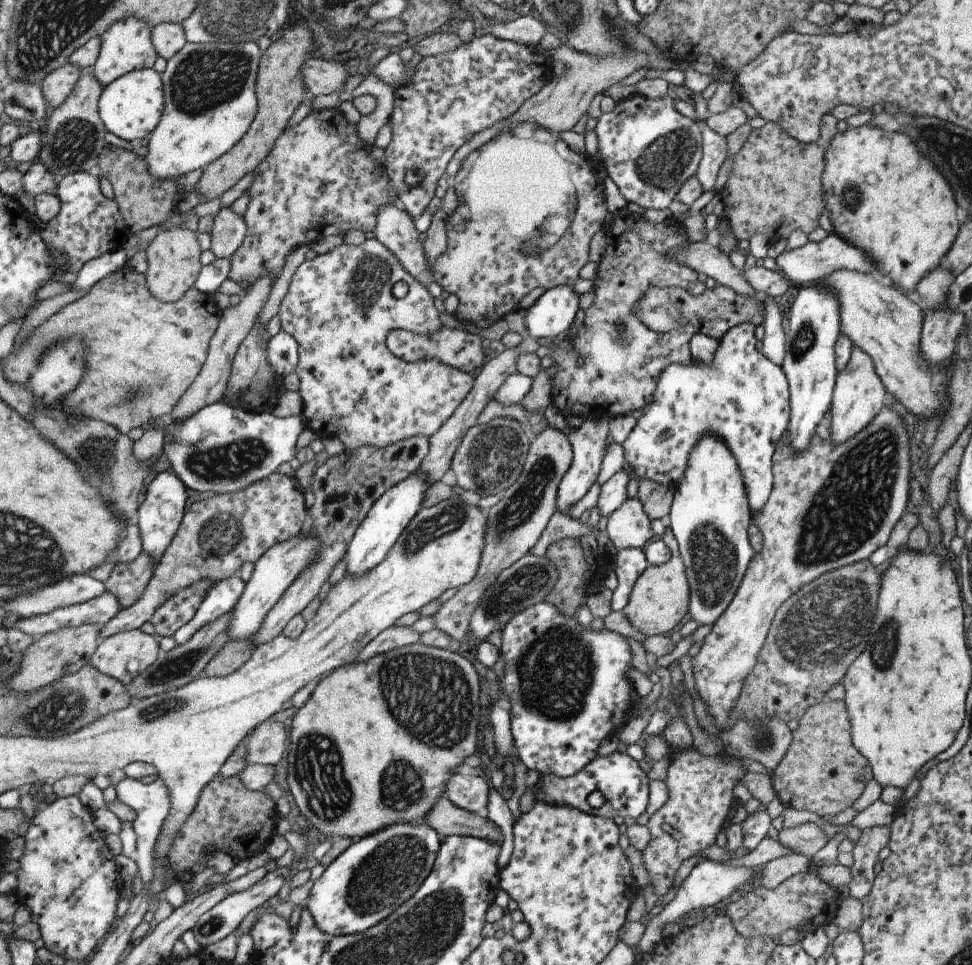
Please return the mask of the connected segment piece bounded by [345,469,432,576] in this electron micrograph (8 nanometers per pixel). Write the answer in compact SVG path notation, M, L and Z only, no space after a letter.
M419 470L411 472L401 483L389 488L371 507L366 518L355 532L355 537L348 545L348 567L345 575L360 575L383 561L389 548L398 540L400 533L422 508L430 482L419 475Z

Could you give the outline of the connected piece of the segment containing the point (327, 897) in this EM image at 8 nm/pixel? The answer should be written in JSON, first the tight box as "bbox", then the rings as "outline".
{"bbox":[307,822,441,936],"outline":[[[426,822],[394,823],[358,838],[314,881],[307,906],[318,928],[332,936],[353,935],[372,928],[404,904],[430,874],[441,845],[438,833]]]}

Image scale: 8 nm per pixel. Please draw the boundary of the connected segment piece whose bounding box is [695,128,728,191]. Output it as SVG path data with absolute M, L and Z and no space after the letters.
M710 128L703 129L703 157L695 175L705 191L714 187L714 182L716 182L716 177L727 158L727 154L728 142L726 142L726 137Z

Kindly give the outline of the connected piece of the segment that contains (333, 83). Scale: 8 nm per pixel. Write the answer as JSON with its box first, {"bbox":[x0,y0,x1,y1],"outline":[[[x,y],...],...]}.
{"bbox":[303,58,348,97],"outline":[[[308,58],[303,68],[303,81],[312,97],[344,91],[348,72],[334,60]]]}

